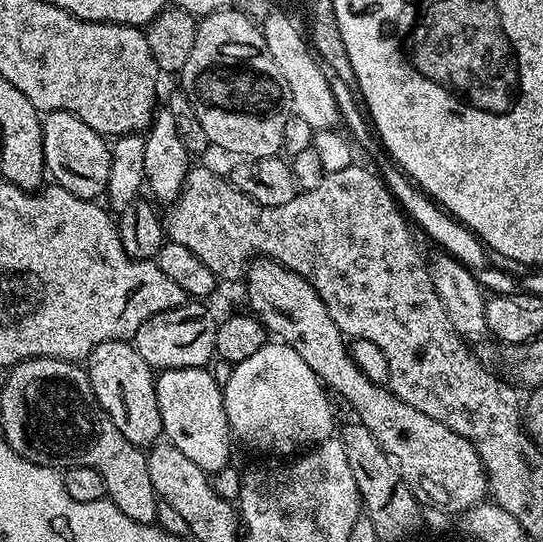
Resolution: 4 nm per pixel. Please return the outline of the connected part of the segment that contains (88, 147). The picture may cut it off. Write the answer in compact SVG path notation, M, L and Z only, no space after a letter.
M64 110L43 114L42 151L47 176L70 195L78 195L87 201L96 201L105 196L110 179L110 155L112 150L106 137L92 130L82 119Z

